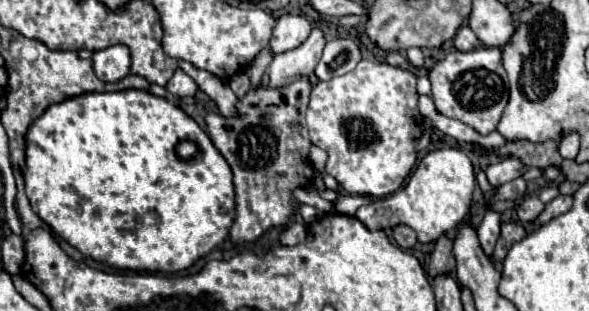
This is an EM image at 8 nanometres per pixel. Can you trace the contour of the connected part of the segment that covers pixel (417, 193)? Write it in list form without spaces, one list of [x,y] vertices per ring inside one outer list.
[[[438,149],[428,153],[418,163],[406,187],[386,199],[360,207],[356,211],[356,219],[360,219],[370,231],[392,229],[404,223],[416,231],[420,243],[430,243],[442,235],[448,235],[470,213],[474,187],[476,177],[470,159],[460,149]]]

